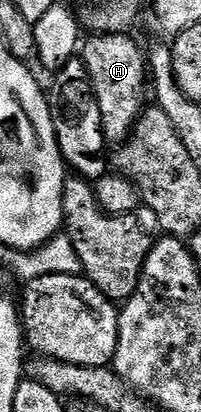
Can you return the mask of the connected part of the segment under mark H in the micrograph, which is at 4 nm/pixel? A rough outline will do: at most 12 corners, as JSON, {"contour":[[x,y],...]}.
{"contour":[[129,34],[79,52],[106,141],[120,146],[147,107],[147,56]]}

